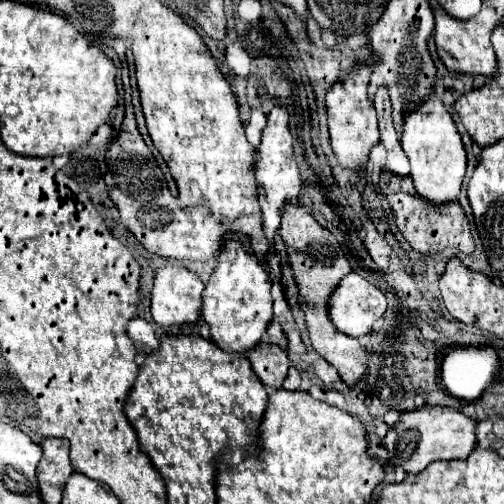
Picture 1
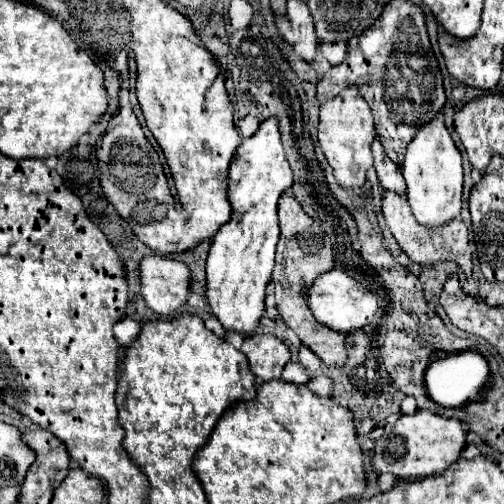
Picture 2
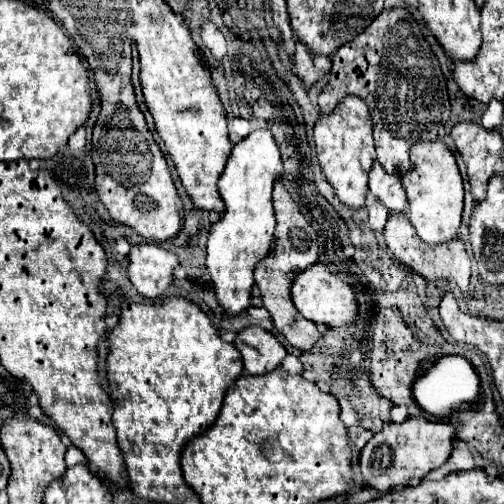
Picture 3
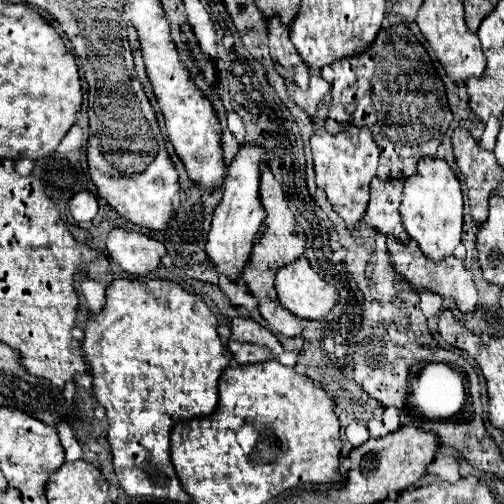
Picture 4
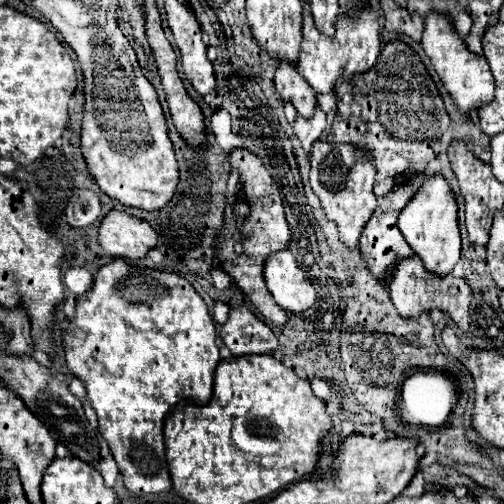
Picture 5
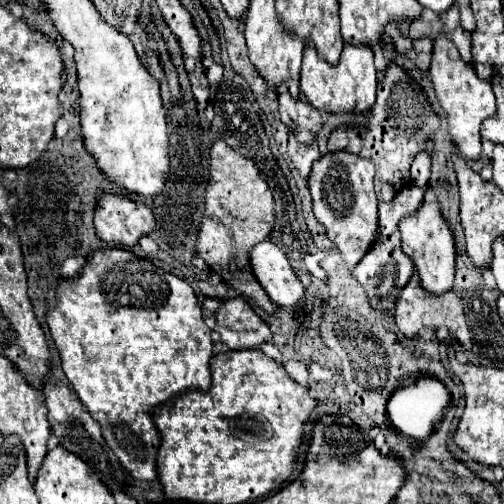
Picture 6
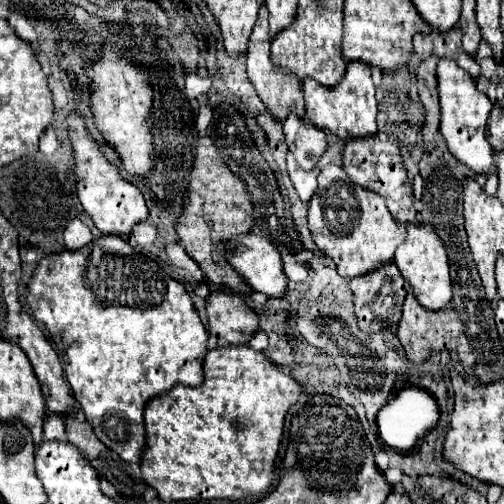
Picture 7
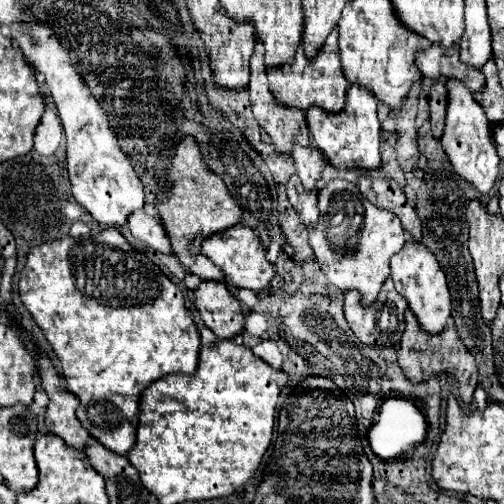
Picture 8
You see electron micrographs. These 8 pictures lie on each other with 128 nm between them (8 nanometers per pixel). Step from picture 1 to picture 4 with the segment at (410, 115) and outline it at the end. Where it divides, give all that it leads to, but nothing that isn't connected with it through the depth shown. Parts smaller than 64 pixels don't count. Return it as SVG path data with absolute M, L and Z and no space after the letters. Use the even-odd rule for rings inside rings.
M428 156L420 160L416 172L404 180L400 214L406 232L420 244L428 258L440 262L442 258L454 254L462 234L462 190L456 174L444 158Z

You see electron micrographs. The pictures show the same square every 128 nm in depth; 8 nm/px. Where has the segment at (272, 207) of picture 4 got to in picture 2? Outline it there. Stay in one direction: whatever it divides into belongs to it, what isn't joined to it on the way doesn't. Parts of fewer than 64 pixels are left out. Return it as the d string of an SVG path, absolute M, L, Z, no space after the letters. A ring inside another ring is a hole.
M288 192L282 194L278 202L278 218L280 218L280 242L276 248L276 268L272 272L272 282L276 284L276 304L284 322L300 336L300 340L326 364L326 366L344 366L346 364L346 336L324 328L312 318L312 310L304 300L304 290L308 284L322 276L324 272L334 268L334 248L328 234L302 210L296 198Z

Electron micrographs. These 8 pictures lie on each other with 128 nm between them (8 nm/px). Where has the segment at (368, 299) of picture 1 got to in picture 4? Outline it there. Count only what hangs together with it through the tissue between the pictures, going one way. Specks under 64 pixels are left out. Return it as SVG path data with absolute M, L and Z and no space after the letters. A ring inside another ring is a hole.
M300 258L298 262L292 262L284 268L278 270L276 274L276 292L280 298L280 304L294 312L294 316L298 318L306 318L306 320L320 320L324 318L336 304L338 304L338 290L336 286L332 286L328 280L324 280L306 258Z

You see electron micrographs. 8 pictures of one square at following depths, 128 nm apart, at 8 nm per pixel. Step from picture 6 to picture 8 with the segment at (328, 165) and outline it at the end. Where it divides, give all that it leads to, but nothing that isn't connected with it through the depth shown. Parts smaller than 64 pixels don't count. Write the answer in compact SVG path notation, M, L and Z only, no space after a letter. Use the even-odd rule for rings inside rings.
M344 178L330 180L318 192L318 208L320 220L308 228L308 240L322 272L340 290L348 292L356 288L362 294L362 302L372 304L384 278L390 274L390 256L396 254L406 240L400 218L374 206L360 194L356 184Z

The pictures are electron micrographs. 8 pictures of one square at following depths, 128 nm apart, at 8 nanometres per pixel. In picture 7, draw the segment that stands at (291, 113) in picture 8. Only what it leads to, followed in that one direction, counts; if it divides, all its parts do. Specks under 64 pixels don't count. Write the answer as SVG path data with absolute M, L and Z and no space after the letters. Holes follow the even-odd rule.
M264 4L260 6L258 12L258 20L256 20L256 28L252 30L250 42L248 42L248 52L246 52L246 66L248 66L248 78L252 80L258 96L262 98L262 102L268 106L268 110L272 112L272 116L276 120L284 120L290 112L298 114L300 118L304 118L304 98L302 98L302 88L300 88L300 80L298 76L294 76L294 72L288 72L288 68L280 68L272 62L270 58L270 28L268 28L268 8L264 8Z

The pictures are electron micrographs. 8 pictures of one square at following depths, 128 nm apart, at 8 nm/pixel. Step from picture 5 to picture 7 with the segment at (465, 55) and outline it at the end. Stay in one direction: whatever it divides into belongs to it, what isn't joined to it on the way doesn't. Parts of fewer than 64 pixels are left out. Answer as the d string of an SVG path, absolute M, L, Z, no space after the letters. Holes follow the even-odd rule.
M440 58L436 66L438 94L440 94L440 132L448 144L448 150L470 170L478 174L488 174L492 168L492 148L486 140L486 124L492 112L492 102L476 88L476 80L464 72L454 60Z

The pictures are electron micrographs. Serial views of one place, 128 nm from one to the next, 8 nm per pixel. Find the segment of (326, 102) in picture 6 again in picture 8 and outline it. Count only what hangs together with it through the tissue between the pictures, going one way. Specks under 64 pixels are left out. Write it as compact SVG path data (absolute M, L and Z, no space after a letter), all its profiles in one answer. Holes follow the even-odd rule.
M348 88L346 104L340 112L324 112L324 108L308 108L306 122L316 148L340 168L378 168L380 162L380 122L376 114L376 96L364 88Z

